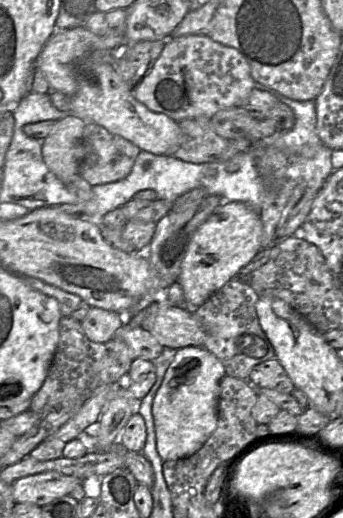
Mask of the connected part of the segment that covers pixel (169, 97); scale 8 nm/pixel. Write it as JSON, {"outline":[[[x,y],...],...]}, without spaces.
{"outline":[[[208,35],[170,37],[155,61],[151,72],[133,89],[137,101],[155,113],[165,114],[176,122],[188,118],[212,118],[218,111],[241,106],[255,88],[250,65],[245,56],[235,48],[214,41]]]}

